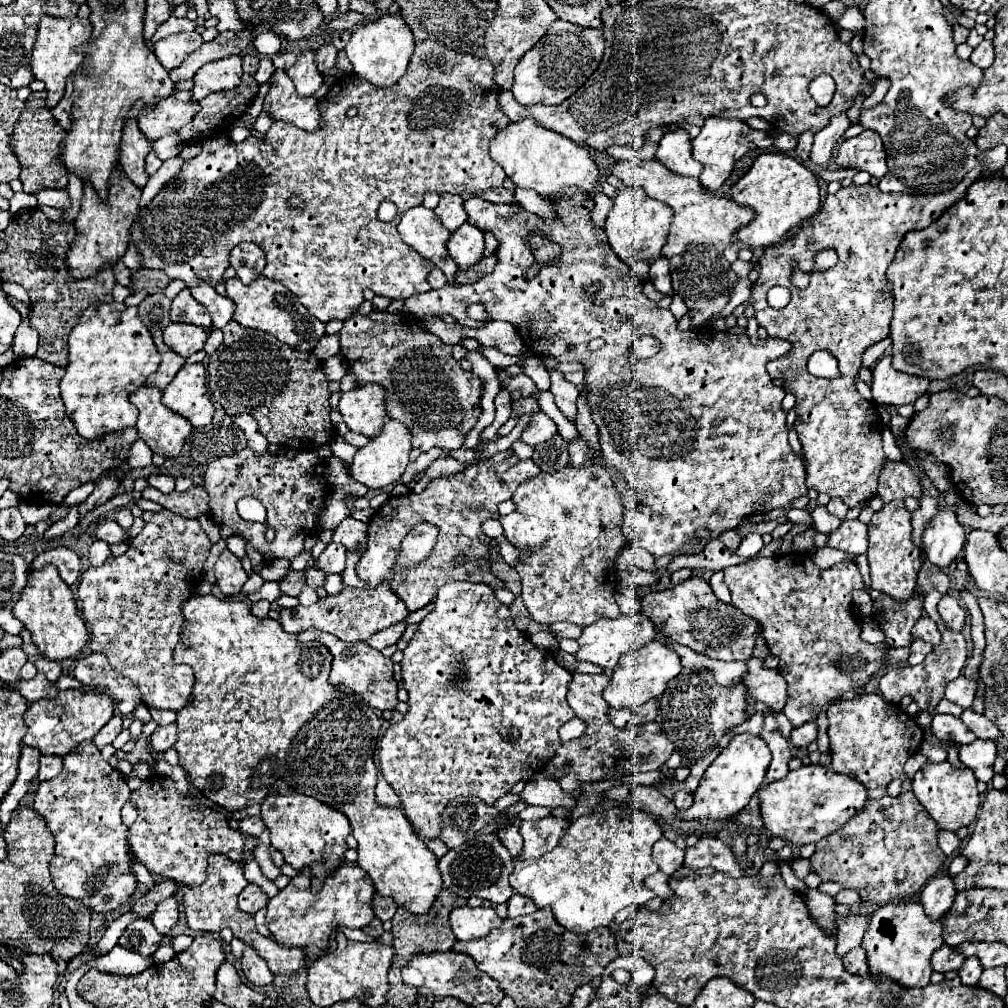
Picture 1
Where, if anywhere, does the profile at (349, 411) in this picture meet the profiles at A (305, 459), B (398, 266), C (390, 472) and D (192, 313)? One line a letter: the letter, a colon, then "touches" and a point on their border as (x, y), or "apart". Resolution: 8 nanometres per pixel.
A: apart
B: apart
C: touches (381, 430)
D: apart

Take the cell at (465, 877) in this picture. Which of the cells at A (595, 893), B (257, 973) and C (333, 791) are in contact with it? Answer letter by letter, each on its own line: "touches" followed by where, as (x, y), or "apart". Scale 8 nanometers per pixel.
A: touches (510, 876)
B: apart
C: touches (440, 874)

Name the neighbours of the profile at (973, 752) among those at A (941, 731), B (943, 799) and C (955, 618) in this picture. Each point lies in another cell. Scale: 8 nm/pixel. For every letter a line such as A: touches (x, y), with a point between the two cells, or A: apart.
A: touches (969, 743)
B: touches (972, 772)
C: apart

